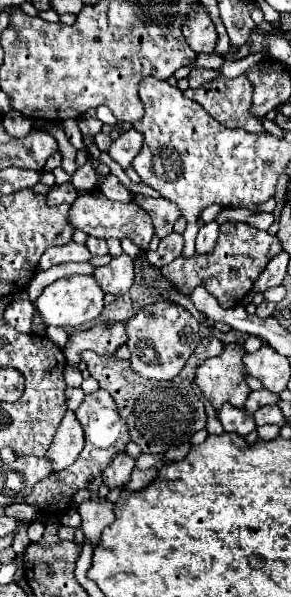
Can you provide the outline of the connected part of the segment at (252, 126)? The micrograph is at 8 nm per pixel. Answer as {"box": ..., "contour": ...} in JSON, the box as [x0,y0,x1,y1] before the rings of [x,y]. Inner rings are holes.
{"box":[184,75,264,133],"contour":[[[220,75],[218,79],[204,83],[198,89],[186,89],[184,95],[198,101],[224,127],[242,127],[250,133],[264,131],[262,121],[250,115],[252,85],[246,75],[236,79],[226,79]]]}

